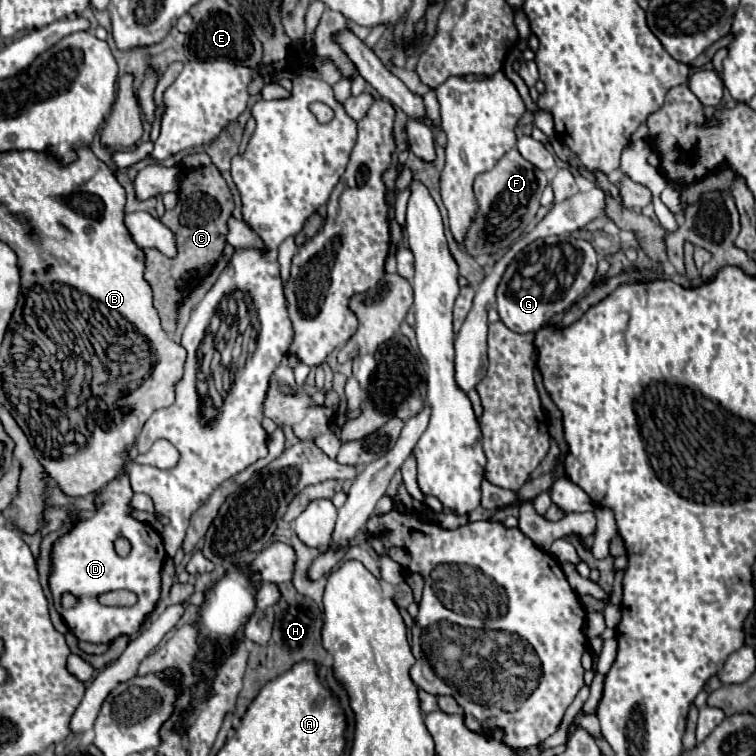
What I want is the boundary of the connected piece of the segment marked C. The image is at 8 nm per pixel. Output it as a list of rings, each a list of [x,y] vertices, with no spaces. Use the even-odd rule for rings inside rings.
[[[211,163],[207,167],[181,169],[179,173],[179,201],[175,209],[165,211],[159,219],[175,235],[177,257],[169,259],[157,249],[145,249],[145,281],[153,291],[153,305],[161,315],[161,327],[165,333],[175,333],[175,305],[183,299],[189,289],[215,265],[225,245],[227,219],[233,211],[233,199],[219,169]]]

